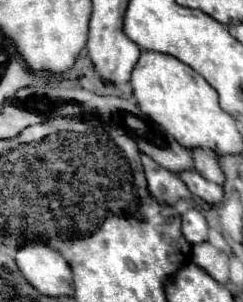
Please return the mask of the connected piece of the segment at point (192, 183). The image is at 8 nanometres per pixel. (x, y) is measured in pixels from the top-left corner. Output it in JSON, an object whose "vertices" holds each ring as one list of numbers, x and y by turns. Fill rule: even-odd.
{"vertices":[[180,171,178,177,186,183,186,187,190,189,192,195,204,199,206,203,218,203,222,199,222,187,204,179,202,175,198,175,198,171]]}

